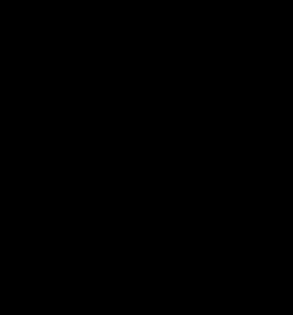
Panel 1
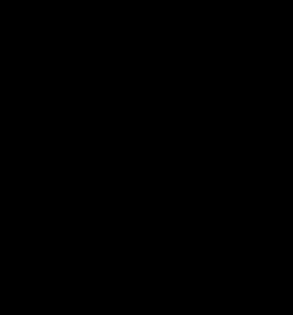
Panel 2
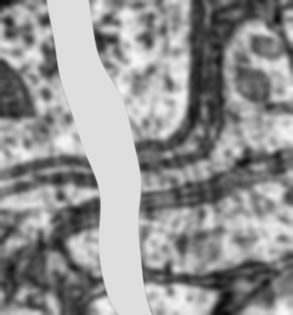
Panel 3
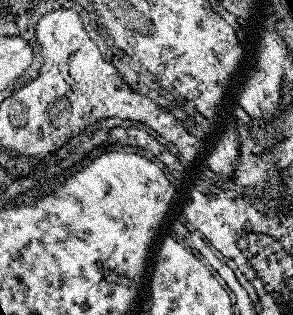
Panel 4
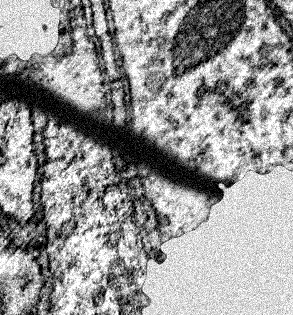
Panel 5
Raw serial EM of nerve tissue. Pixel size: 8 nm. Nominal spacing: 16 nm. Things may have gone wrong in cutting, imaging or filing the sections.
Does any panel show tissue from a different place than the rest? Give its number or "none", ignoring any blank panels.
none

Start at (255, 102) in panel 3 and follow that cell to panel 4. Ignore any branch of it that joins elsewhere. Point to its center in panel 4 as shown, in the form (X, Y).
(72, 88)

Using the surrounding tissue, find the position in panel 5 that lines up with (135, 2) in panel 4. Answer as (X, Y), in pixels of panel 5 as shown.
(113, 300)

